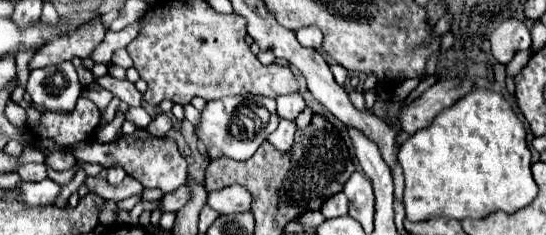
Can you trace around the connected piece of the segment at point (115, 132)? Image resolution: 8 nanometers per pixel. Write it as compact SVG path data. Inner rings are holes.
M121 104L119 106L119 112L117 112L117 116L113 118L113 122L109 122L107 126L101 126L99 128L99 132L97 132L97 142L99 144L109 144L109 142L113 142L117 136L119 136L119 132L121 132L121 124L123 124L123 114L127 112L127 104Z

